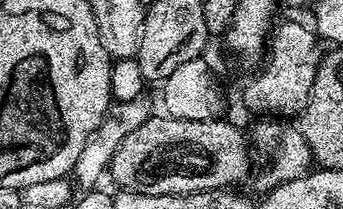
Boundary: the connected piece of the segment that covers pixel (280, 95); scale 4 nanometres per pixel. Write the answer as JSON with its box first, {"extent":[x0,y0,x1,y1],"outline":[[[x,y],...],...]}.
{"extent":[244,20,322,118],"outline":[[[292,20],[275,25],[266,63],[259,69],[260,77],[250,81],[244,88],[244,104],[250,111],[272,118],[296,118],[306,110],[308,95],[322,59],[321,41],[309,25],[308,28]]]}

